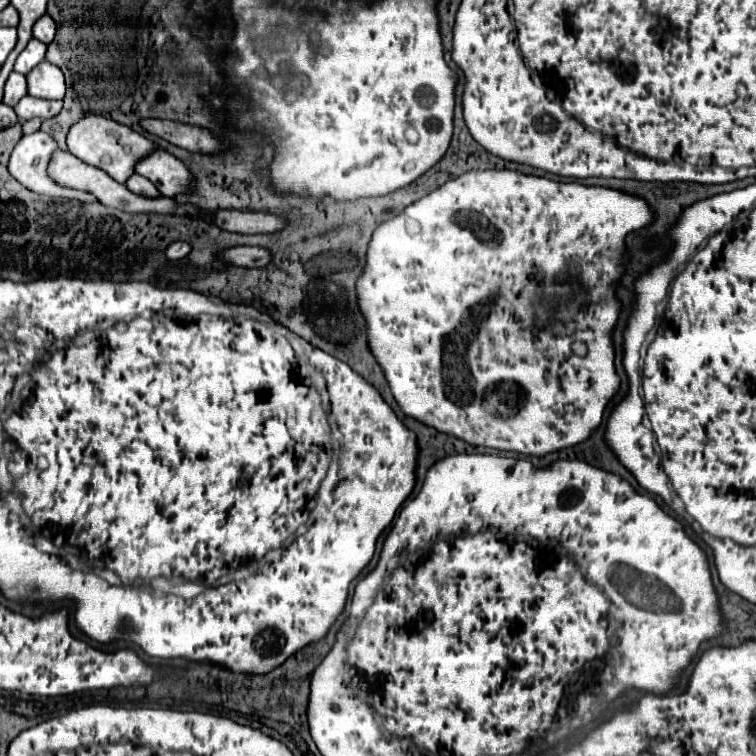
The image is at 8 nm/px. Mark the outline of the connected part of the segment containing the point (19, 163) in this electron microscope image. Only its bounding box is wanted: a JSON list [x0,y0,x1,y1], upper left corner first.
[8,130,96,202]

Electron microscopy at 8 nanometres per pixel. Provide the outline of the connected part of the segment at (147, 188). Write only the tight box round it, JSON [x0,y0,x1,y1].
[126,174,162,198]

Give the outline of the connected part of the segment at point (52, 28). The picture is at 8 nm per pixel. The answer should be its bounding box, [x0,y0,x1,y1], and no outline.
[34,14,56,44]

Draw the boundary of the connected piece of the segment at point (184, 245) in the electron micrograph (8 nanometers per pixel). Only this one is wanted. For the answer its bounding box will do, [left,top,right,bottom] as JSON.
[166,242,190,260]

